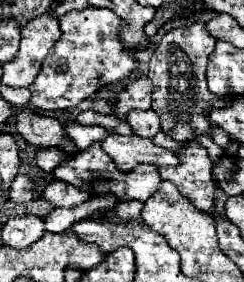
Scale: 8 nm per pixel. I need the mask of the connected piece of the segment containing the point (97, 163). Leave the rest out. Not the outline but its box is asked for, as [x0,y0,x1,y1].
[53,144,161,202]

